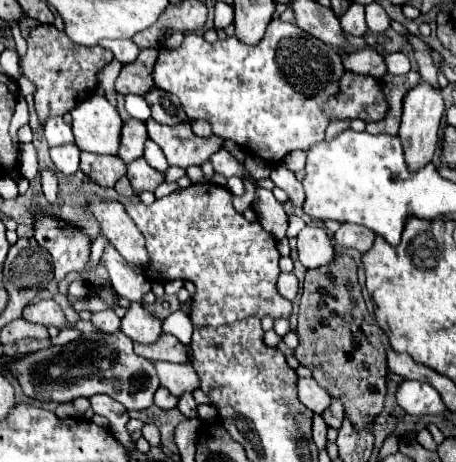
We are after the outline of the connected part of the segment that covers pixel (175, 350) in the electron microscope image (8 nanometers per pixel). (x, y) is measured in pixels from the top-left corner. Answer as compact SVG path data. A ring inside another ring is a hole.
M162 334L158 342L152 346L140 346L134 344L136 354L152 360L152 362L174 362L174 364L186 364L192 360L192 348L182 344L178 338L172 334Z

